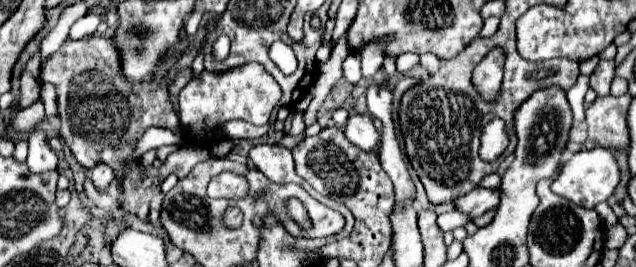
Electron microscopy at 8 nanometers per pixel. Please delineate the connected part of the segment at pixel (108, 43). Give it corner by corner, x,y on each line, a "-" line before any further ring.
88,37
88,39
66,39
62,47
42,61
40,65
40,79
44,83
56,85
58,91
58,119
60,119
60,137
62,141
70,147
72,155
76,161
84,167
94,167
98,161
108,163
116,173
122,169
122,161
132,155
132,149
136,147
136,141
148,127
168,127
174,133
182,135
182,127
178,121
178,113
172,111
170,99
168,99
168,89
166,89
166,75
170,67
174,65
174,59
168,59
160,71
154,73
152,81
142,81
142,83
128,83
124,75
120,73
120,63
118,63
118,53
114,47
114,39
106,37

